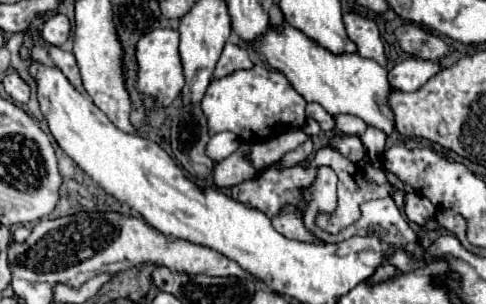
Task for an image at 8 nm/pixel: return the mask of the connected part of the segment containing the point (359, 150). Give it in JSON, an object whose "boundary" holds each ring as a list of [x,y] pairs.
{"boundary":[[[341,135],[341,137],[335,137],[329,145],[341,149],[341,153],[343,153],[345,157],[349,157],[353,163],[359,163],[361,159],[367,157],[367,149],[365,149],[365,145],[361,143],[361,137],[343,137],[343,135]]]}

